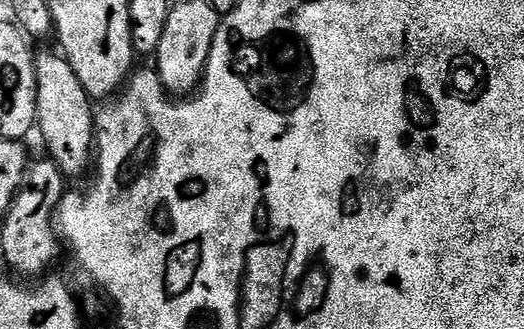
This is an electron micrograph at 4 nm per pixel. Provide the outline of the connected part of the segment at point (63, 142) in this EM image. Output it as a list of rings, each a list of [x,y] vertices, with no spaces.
[[[63,53],[35,55],[36,60],[36,126],[44,137],[47,157],[59,166],[65,176],[84,174],[94,162],[96,120],[94,102],[86,88],[74,76],[74,68]]]

